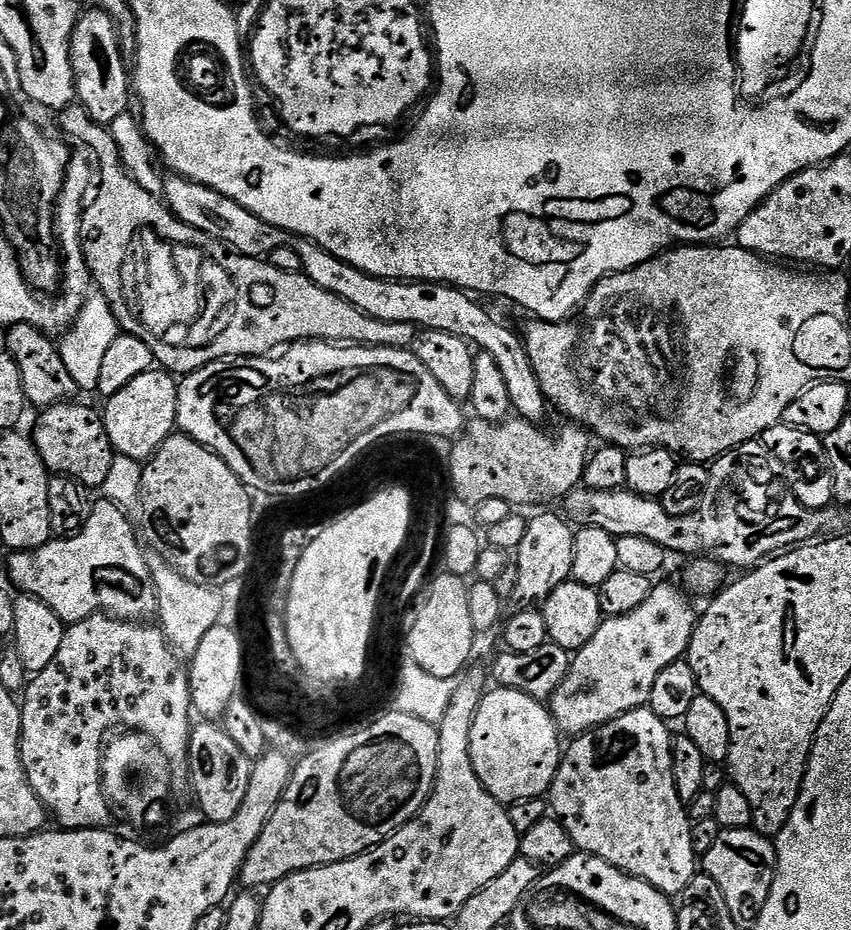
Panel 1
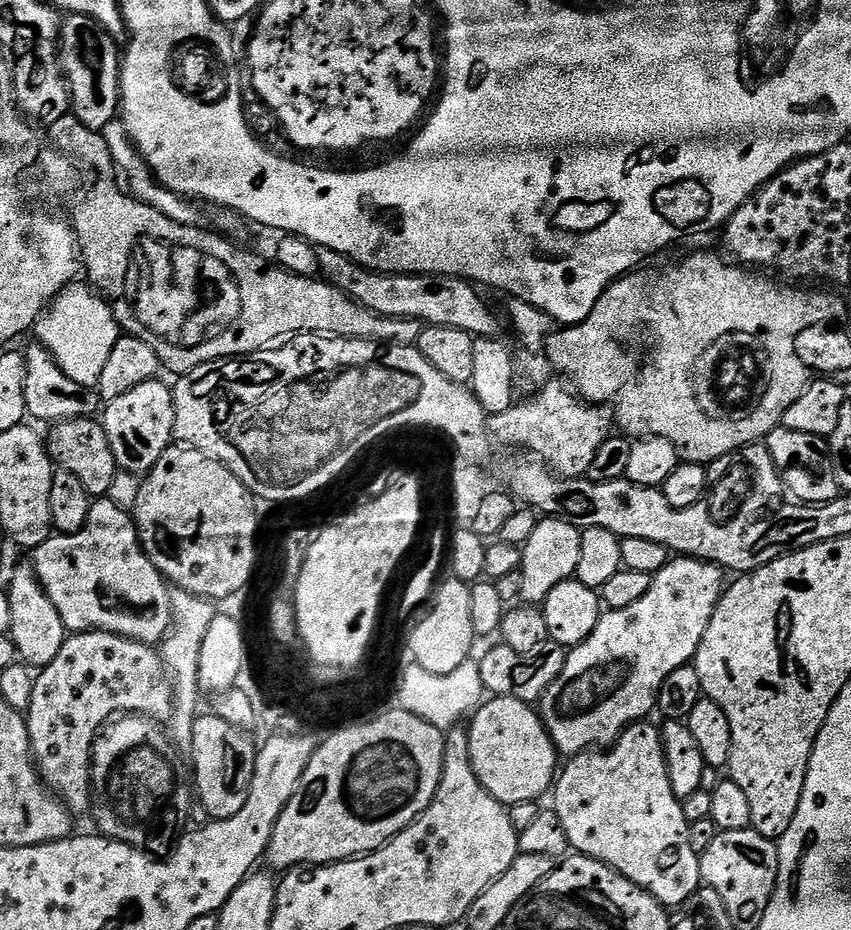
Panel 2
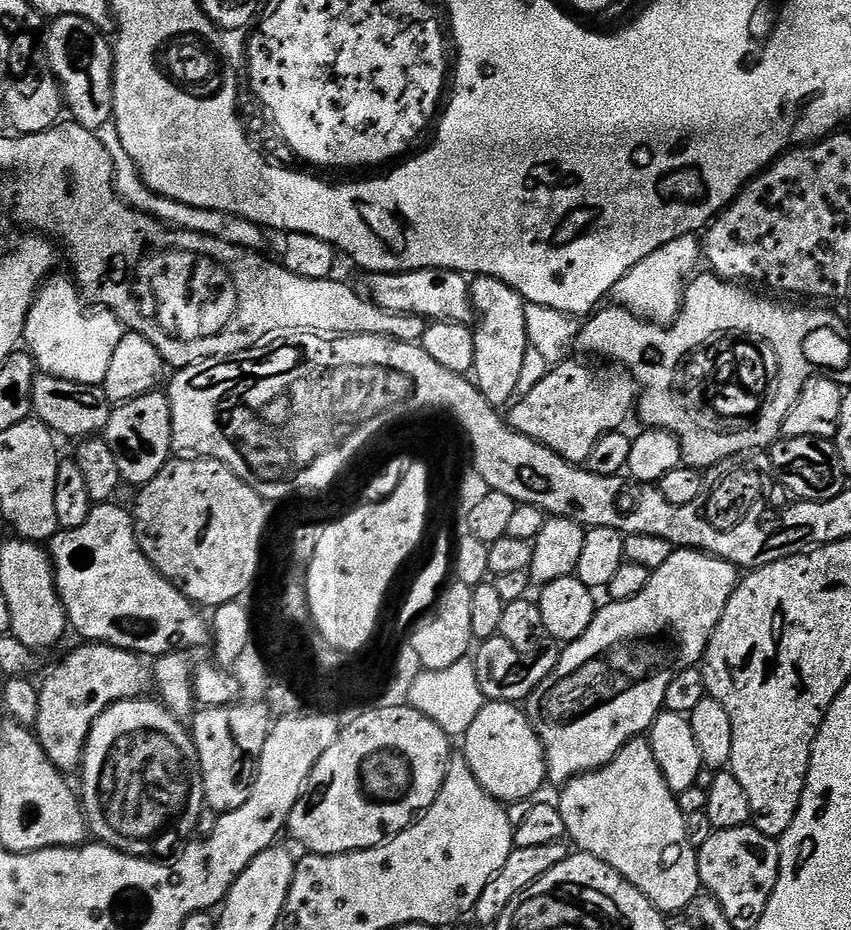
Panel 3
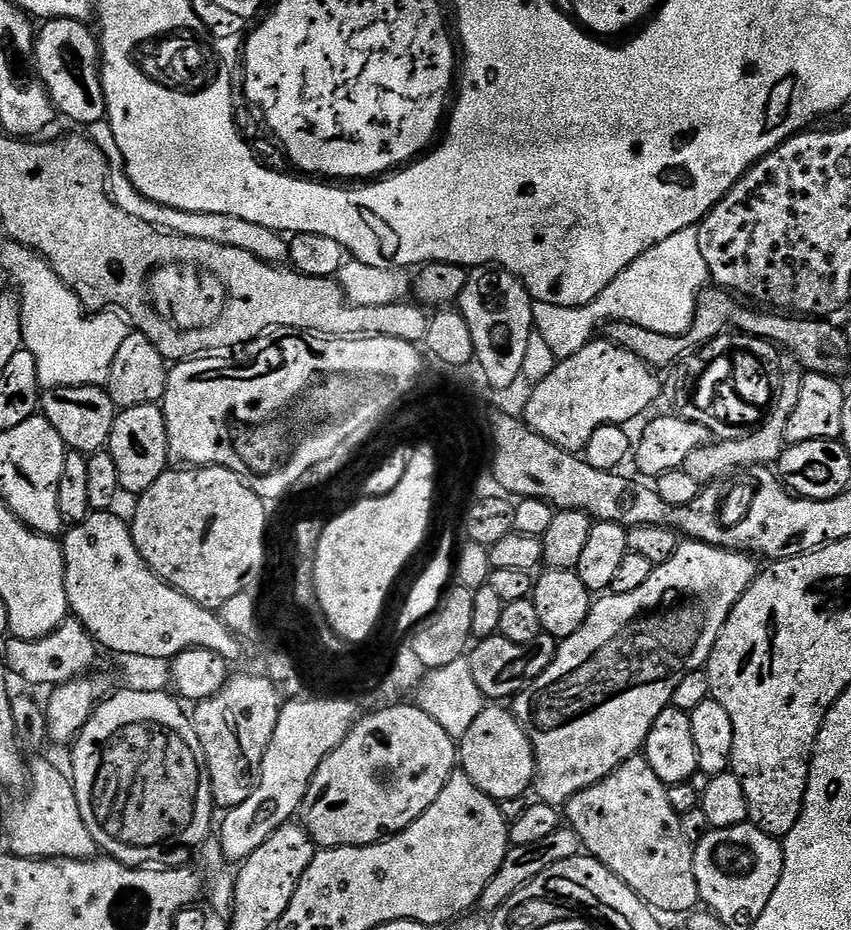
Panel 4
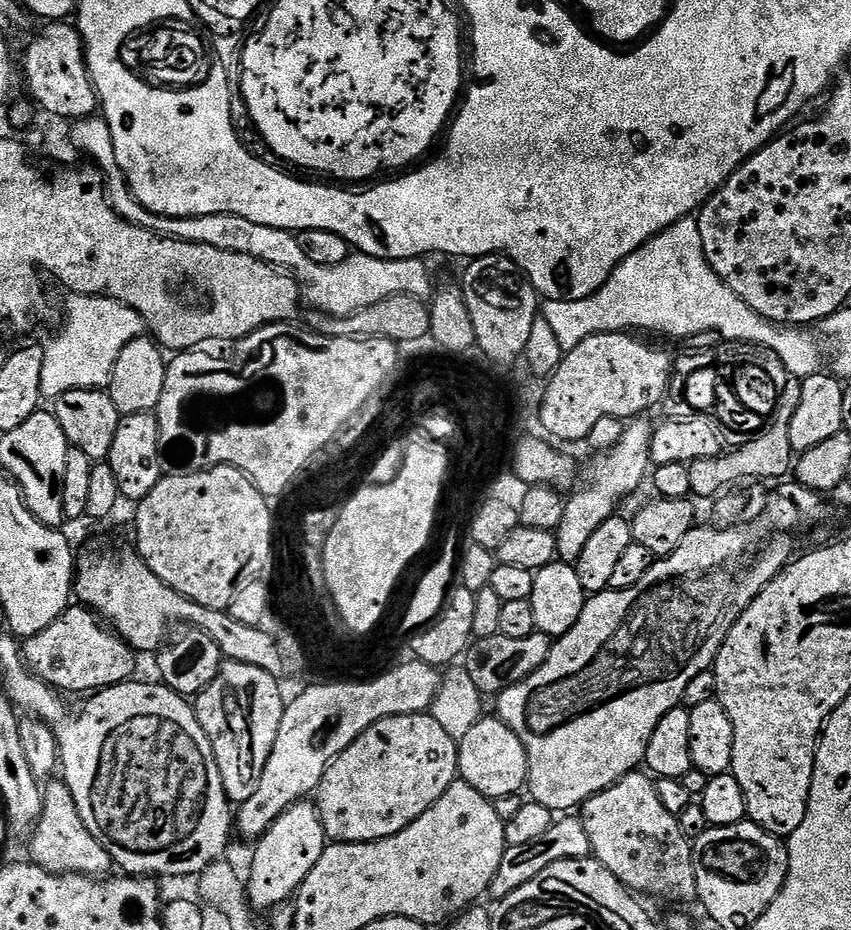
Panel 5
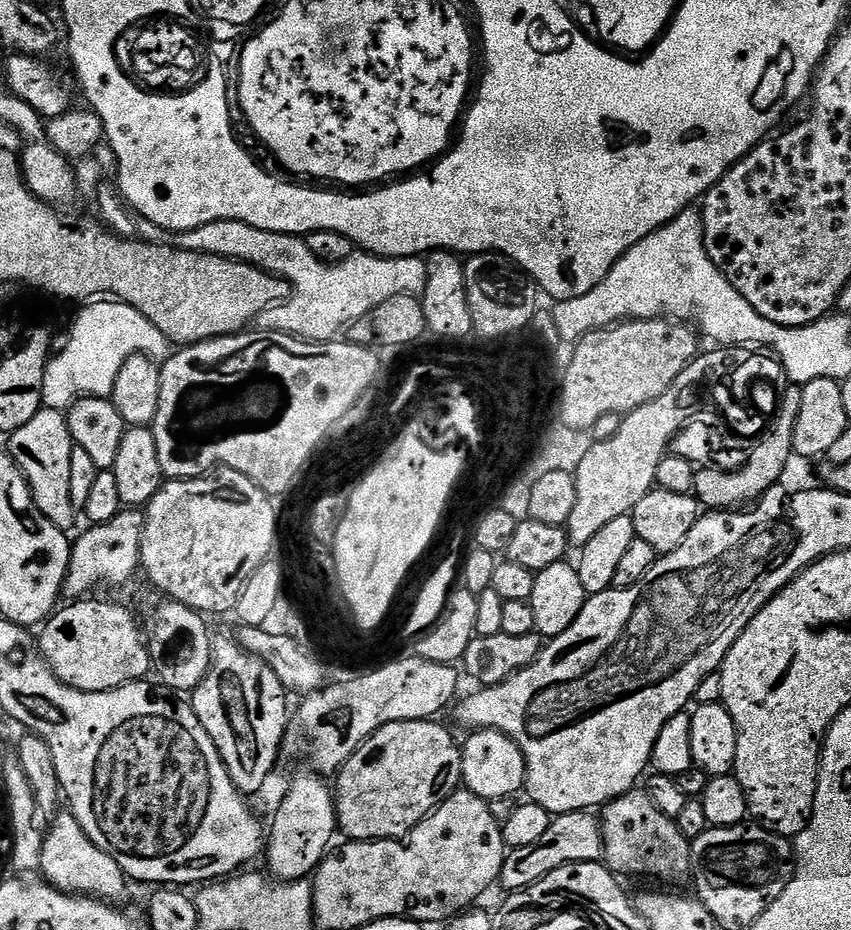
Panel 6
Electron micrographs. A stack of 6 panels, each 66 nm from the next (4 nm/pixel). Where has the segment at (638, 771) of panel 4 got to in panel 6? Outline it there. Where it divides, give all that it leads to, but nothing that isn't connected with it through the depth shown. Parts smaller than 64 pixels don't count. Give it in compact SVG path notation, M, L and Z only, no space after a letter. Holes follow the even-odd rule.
M633 790L620 796L616 800L611 800L609 804L603 805L602 813L599 817L600 829L604 835L604 854L603 859L607 867L613 873L621 874L625 872L628 876L645 876L648 880L661 880L661 885L689 883L692 875L692 845L678 830L674 820L666 818L658 806L649 798L647 791Z

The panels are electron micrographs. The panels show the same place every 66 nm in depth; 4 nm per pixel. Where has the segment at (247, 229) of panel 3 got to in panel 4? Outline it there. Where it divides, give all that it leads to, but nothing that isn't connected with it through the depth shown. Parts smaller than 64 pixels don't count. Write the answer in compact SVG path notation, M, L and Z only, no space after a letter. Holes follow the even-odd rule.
M107 119L87 125L86 136L91 147L103 156L108 170L107 183L110 185L112 201L118 210L126 210L126 214L138 218L138 222L150 222L150 226L162 232L170 232L173 236L189 236L202 238L206 242L218 242L222 246L234 246L234 250L246 250L246 254L254 254L254 258L264 260L268 264L283 265L289 259L289 241L281 233L270 230L266 226L258 226L258 222L246 222L246 218L234 218L230 214L206 214L205 212L187 212L170 206L162 206L150 198L143 196L130 182L128 172L124 168L122 150L118 150L118 142L114 142L114 130Z

